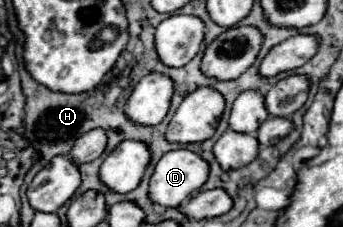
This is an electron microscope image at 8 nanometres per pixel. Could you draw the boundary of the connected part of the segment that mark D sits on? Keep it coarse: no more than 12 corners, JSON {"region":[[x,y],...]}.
{"region":[[187,149],[165,153],[149,199],[179,207],[201,189],[209,165]]}

